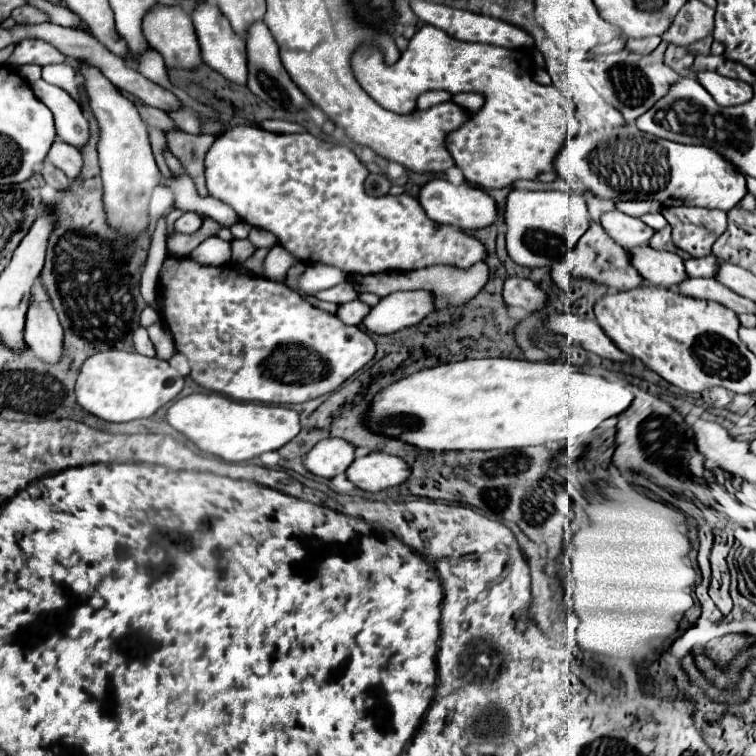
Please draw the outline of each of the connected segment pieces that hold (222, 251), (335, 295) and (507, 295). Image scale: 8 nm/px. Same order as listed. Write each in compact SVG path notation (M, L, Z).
M210 237L202 241L192 253L190 259L198 261L200 265L212 265L212 267L222 267L228 265L232 259L232 249L228 241L222 241L220 237Z
M348 281L332 287L332 289L326 289L326 291L318 291L316 297L320 301L330 301L330 303L336 303L336 305L342 305L342 303L348 303L348 301L354 301L358 299L358 293L354 291L354 287L348 285Z
M508 277L504 283L504 301L510 307L520 307L528 313L534 313L548 305L548 295L530 279Z

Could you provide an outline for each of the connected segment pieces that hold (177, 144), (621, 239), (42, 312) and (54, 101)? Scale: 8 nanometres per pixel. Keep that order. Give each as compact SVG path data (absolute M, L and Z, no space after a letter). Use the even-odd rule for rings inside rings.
M184 131L178 133L166 133L168 149L174 153L174 157L182 163L186 173L192 177L198 193L202 197L208 195L206 183L204 183L204 155L216 141L212 135L190 135Z
M610 211L604 213L600 219L604 231L624 249L634 249L634 247L644 247L656 233L652 227L648 227L644 221L630 217L622 211Z
M40 289L32 295L32 305L26 315L24 341L34 355L44 363L58 363L62 359L64 329L50 305L50 299Z
M44 79L34 81L32 91L46 107L50 107L56 121L58 139L74 147L84 145L88 141L88 121L72 95L68 95L56 85L46 83Z

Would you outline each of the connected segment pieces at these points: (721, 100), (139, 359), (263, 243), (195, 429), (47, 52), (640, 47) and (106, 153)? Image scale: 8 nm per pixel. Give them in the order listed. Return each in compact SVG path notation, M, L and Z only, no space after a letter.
M702 71L698 75L704 75L702 83L704 83L706 91L712 93L712 97L718 105L724 105L724 107L736 105L736 103L744 103L746 99L752 97L752 87L744 81L722 77L714 71Z
M112 349L96 353L84 361L80 377L76 381L76 401L88 413L104 421L124 423L152 417L160 407L164 407L180 395L184 383L184 377L168 361Z
M255 227L255 233L250 233L250 241L256 245L256 247L272 247L277 243L276 237L263 229L258 230Z
M194 393L178 399L168 409L168 423L184 433L200 451L230 463L250 461L266 451L276 451L300 433L300 419L294 409L240 403L220 393Z
M18 43L14 53L8 57L6 65L20 67L26 63L36 63L44 67L48 63L62 63L62 61L66 61L66 57L50 43Z
M648 37L648 39L636 39L636 41L628 41L628 49L630 51L638 51L640 55L650 55L652 49L656 49L656 45L660 43L658 37Z
M78 59L78 75L82 77L82 85L88 93L88 105L98 121L100 127L100 141L98 141L98 159L102 167L102 181L104 181L104 205L108 213L110 225L120 229L122 233L138 233L142 225L146 225L148 217L148 201L152 189L156 187L158 167L154 163L154 155L148 141L148 129L142 121L136 105L122 97L116 85L110 85L106 77L102 77L100 69L94 65Z

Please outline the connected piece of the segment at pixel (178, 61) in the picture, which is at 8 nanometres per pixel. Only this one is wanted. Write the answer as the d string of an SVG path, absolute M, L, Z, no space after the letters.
M168 5L152 7L150 13L146 13L142 19L142 31L150 47L164 57L168 67L194 69L202 63L202 59L198 57L198 41L194 37L194 27L190 25L190 15L184 13L180 7L168 7Z

